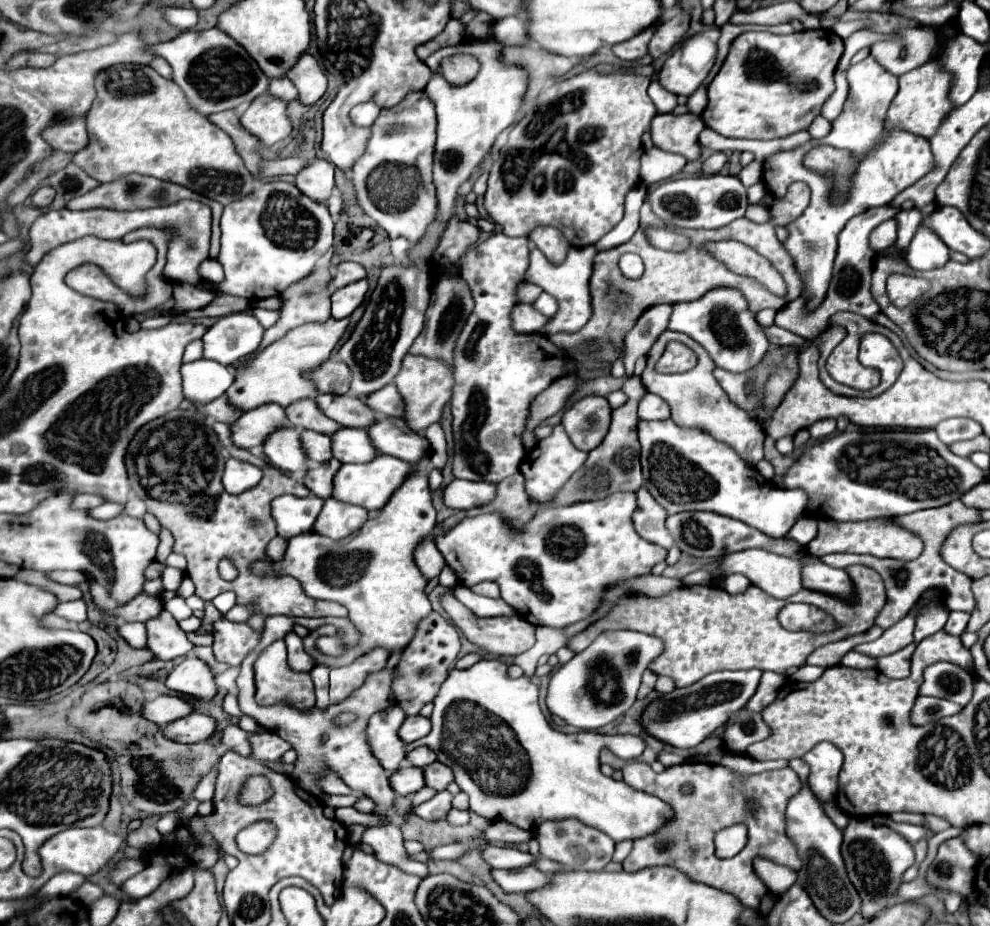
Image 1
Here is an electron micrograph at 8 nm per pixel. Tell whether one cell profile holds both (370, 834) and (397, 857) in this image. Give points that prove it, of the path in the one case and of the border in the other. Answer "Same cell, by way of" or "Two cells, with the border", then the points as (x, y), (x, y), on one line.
Same cell, by way of (384, 844)

